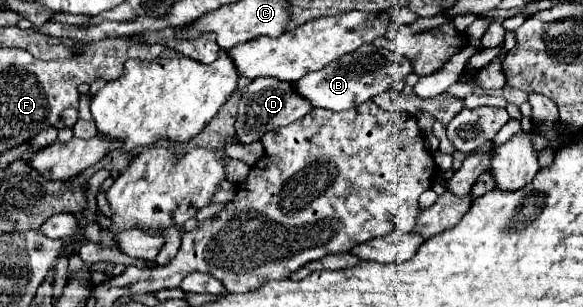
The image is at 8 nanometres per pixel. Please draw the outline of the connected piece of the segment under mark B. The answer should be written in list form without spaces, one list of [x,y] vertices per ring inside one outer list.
[[[362,45],[358,51],[340,57],[338,61],[326,65],[322,71],[314,71],[296,81],[296,91],[306,97],[314,107],[330,109],[330,111],[346,111],[356,107],[380,93],[384,93],[392,83],[406,81],[408,75],[414,73],[414,67],[408,59],[394,55],[388,49],[376,45]]]

